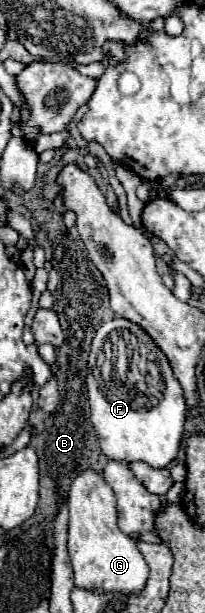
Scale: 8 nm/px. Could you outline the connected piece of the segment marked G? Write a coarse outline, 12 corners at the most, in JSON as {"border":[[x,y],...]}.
{"border":[[96,470],[68,492],[74,582],[134,594],[148,566]]}

